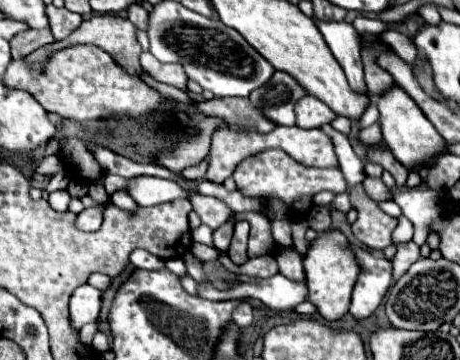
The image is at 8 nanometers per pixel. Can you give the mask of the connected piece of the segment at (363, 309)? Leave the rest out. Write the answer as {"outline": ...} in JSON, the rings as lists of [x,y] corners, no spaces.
{"outline":[[[354,250],[360,264],[360,274],[352,292],[350,314],[356,320],[368,318],[382,302],[392,284],[392,264],[386,258],[376,258],[368,250]]]}

